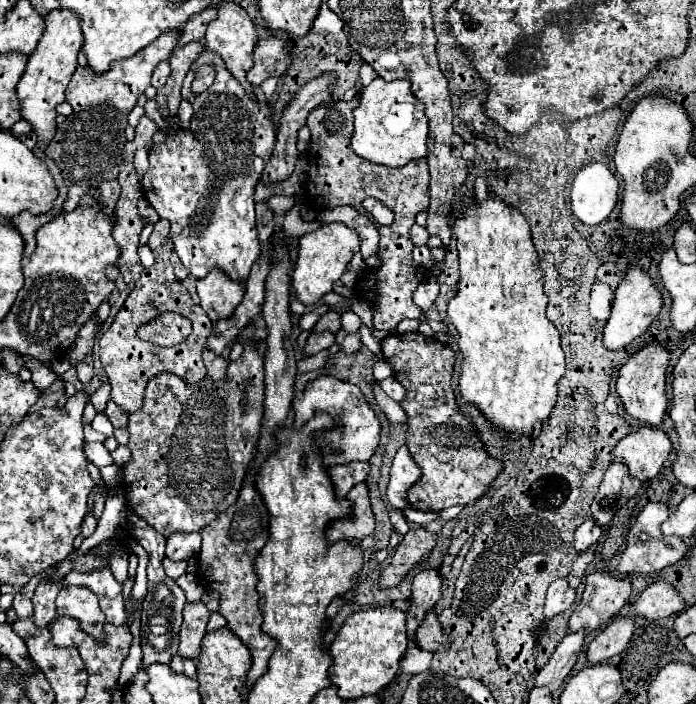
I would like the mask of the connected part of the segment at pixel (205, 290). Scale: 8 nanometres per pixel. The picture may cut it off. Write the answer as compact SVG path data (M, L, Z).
M212 270L206 274L206 278L198 280L200 306L212 322L234 316L242 296L244 286L240 286L240 282L232 282L226 274L220 274L220 270Z

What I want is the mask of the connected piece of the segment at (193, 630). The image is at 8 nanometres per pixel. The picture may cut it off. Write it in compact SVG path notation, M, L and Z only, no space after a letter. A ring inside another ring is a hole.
M186 602L184 622L180 628L180 648L178 648L178 654L182 658L196 660L200 656L208 618L210 618L210 610L204 604L188 604Z

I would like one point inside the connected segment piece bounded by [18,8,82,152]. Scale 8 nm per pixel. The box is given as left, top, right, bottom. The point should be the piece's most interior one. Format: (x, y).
(48, 71)

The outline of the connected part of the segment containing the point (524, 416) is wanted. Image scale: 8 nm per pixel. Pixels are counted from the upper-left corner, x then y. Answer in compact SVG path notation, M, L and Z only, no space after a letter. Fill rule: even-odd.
M488 194L486 202L474 202L474 206L466 202L466 212L456 220L454 234L458 240L460 280L456 296L448 302L448 318L460 336L458 346L464 356L460 396L480 410L492 424L498 440L530 438L536 424L544 424L550 418L556 404L556 384L564 376L566 362L560 348L560 332L544 314L548 298L542 290L542 272L536 266L538 254L530 238L528 222L518 210L506 206L494 194Z

